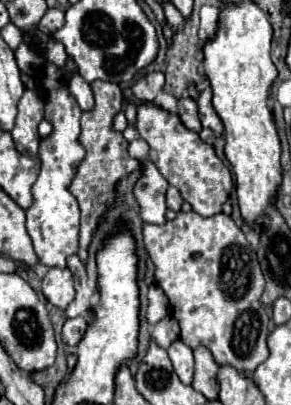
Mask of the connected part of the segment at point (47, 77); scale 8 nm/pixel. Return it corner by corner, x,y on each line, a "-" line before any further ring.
46,62
38,74
36,80
40,84
42,94
46,96
46,108
44,108
44,118
54,126
54,132
48,138
42,138
40,142
40,160
42,160
42,170
38,180
32,186
32,196
34,202
26,210
26,230
34,242
34,250
44,266
56,266
56,268
66,268
66,258
70,254
78,252
78,220
80,220
80,210
76,198
70,194
68,184
76,172
78,162
84,158
84,148
78,144
78,134
80,134
80,114
82,110
68,98
66,84
68,80
64,78
62,70
58,70
54,64

